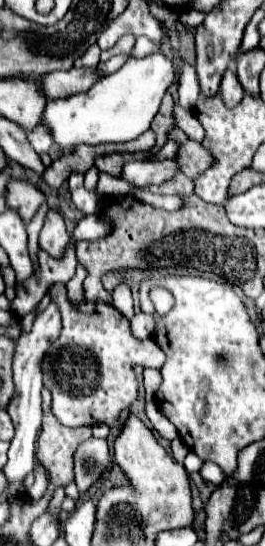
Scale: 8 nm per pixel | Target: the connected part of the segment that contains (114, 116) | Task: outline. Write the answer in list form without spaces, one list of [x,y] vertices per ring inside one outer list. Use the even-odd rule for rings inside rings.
[[[160,52],[148,58],[128,60],[118,72],[100,78],[100,82],[96,82],[88,92],[72,94],[70,98],[48,100],[42,114],[42,126],[64,150],[72,150],[80,144],[96,146],[104,142],[134,140],[150,128],[160,100],[174,78],[174,64]]]

